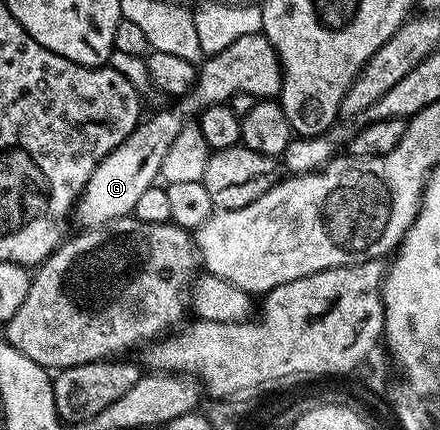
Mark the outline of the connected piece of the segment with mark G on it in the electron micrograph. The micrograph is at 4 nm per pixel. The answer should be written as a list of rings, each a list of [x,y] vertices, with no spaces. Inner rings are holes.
[[[262,33],[244,35],[219,53],[207,56],[201,62],[194,78],[194,86],[177,102],[178,109],[162,109],[139,124],[138,128],[120,143],[92,171],[86,189],[78,198],[73,210],[73,220],[78,220],[83,230],[96,229],[120,217],[133,214],[140,194],[156,184],[161,165],[169,148],[184,126],[182,113],[197,115],[210,105],[229,102],[237,92],[248,92],[257,99],[274,99],[282,91],[282,65],[272,43]],[[182,112],[182,113],[181,113]],[[147,120],[147,121],[146,121]]]

